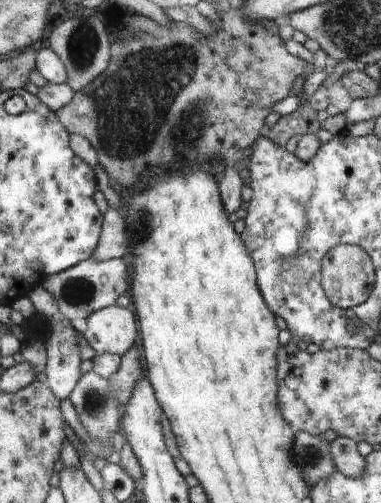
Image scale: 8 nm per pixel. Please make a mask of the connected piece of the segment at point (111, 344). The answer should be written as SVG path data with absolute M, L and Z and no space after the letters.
M117 305L105 307L94 312L86 322L88 324L86 324L84 337L96 355L111 353L122 357L139 342L140 323L131 308L121 308Z

